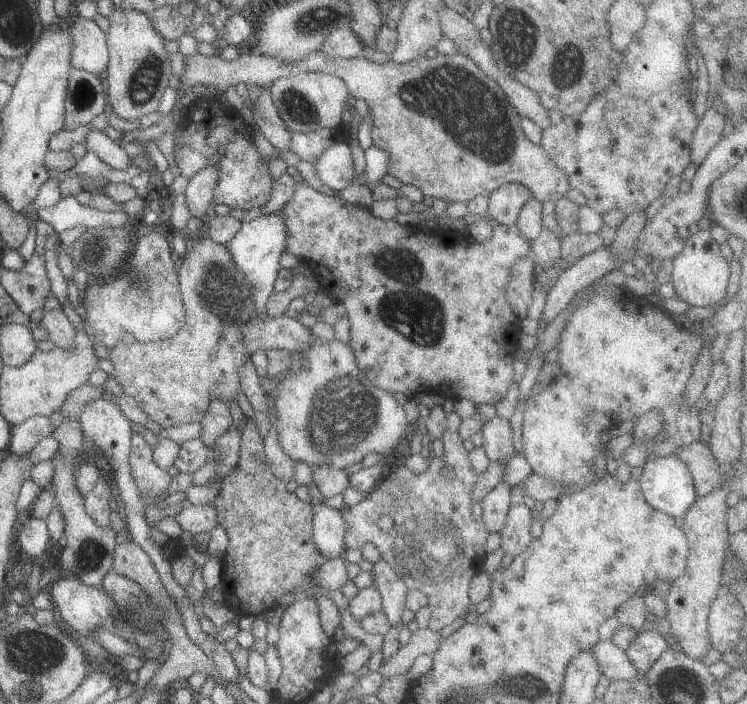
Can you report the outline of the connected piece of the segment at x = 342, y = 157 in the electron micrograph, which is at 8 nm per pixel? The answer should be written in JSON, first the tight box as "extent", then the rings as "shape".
{"extent":[313,139,353,194],"shape":[[[338,139],[319,155],[313,165],[321,185],[335,194],[345,189],[353,180],[353,165],[348,145],[348,141]]]}

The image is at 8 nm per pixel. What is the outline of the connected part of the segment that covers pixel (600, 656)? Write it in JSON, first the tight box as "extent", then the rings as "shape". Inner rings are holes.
{"extent":[591,640,639,679],"shape":[[[610,640],[597,641],[591,648],[591,654],[597,663],[599,672],[608,678],[625,679],[639,675],[628,661],[624,651],[617,648]]]}

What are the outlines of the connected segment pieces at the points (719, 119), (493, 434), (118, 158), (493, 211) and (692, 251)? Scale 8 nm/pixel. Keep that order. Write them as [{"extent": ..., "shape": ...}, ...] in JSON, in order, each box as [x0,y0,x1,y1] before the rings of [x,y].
[{"extent":[689,108,725,166],"shape":[[[707,108],[693,130],[689,146],[689,158],[691,163],[699,166],[709,150],[721,139],[725,118],[723,111],[715,111]]]},{"extent":[479,416,517,462],"shape":[[[494,416],[483,422],[479,430],[483,438],[481,448],[490,462],[500,459],[501,462],[507,462],[514,456],[517,446],[507,419]]]},{"extent":[84,131,131,170],"shape":[[[87,131],[84,146],[87,151],[93,152],[101,162],[109,164],[113,169],[123,170],[131,165],[122,144],[107,138],[101,131]]]},{"extent":[486,183,532,225],"shape":[[[517,183],[503,184],[488,195],[486,210],[492,222],[503,225],[514,225],[521,206],[532,198],[531,192]]]},{"extent":[669,229,730,307],"shape":[[[700,229],[691,234],[681,251],[671,259],[671,264],[669,282],[673,285],[676,297],[689,307],[713,307],[726,296],[730,277],[728,262],[721,254],[719,244],[710,237],[709,229]]]}]

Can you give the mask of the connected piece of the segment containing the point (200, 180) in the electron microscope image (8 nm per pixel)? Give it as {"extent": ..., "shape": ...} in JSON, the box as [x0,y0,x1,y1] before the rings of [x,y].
{"extent":[181,165,217,218],"shape":[[[212,165],[199,169],[190,179],[181,196],[185,197],[185,207],[192,218],[205,218],[212,205],[212,193],[217,182],[217,171]]]}

